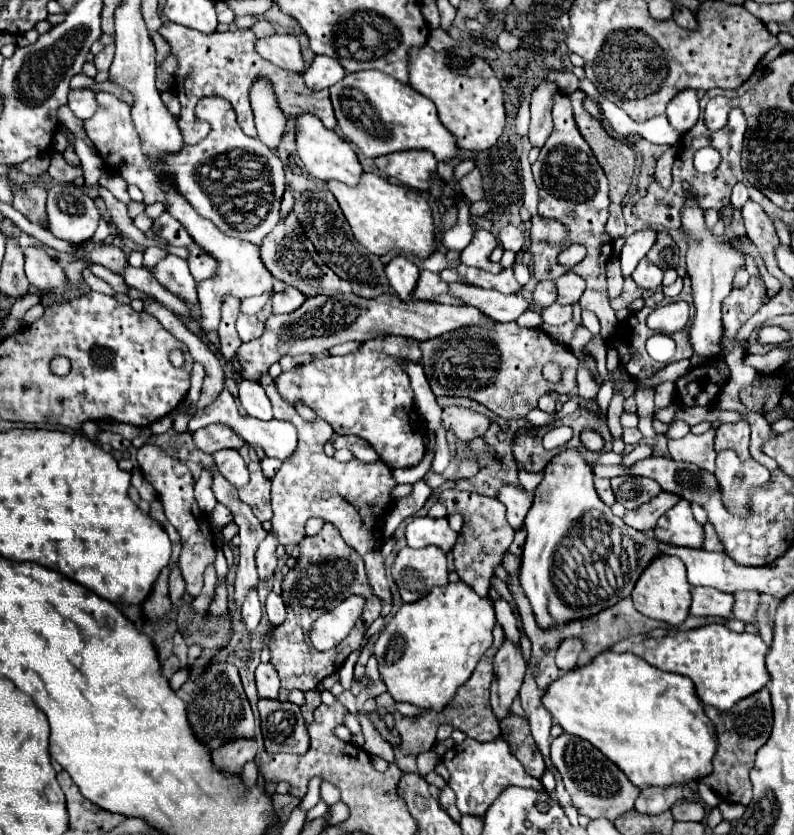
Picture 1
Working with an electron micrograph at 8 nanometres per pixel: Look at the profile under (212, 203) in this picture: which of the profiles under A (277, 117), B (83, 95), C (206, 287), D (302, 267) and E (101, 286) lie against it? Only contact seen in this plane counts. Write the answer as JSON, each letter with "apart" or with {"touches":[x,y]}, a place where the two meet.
{"A":{"touches":[265,143]},"B":{"touches":[98,110]},"C":{"touches":[211,220]},"D":{"touches":[269,233]},"E":"apart"}

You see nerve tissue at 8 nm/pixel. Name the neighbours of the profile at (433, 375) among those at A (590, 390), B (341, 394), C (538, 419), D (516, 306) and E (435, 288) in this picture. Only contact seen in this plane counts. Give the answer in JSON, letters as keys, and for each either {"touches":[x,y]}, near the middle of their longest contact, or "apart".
{"A":{"touches":[576,378]},"B":{"touches":[420,351]},"C":{"touches":[530,411]},"D":{"touches":[505,321]},"E":"apart"}

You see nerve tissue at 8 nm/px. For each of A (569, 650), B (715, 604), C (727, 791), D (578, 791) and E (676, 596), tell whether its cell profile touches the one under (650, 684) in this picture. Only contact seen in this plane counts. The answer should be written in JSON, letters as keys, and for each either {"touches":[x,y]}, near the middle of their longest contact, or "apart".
{"A":{"touches":[571,668]},"B":"apart","C":{"touches":[716,741]},"D":{"touches":[605,756]},"E":"apart"}

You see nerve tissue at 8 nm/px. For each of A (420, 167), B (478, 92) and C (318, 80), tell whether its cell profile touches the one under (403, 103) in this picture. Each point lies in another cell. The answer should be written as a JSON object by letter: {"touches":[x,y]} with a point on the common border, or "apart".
{"A":{"touches":[409,149]},"B":{"touches":[437,115]},"C":{"touches":[338,80]}}

